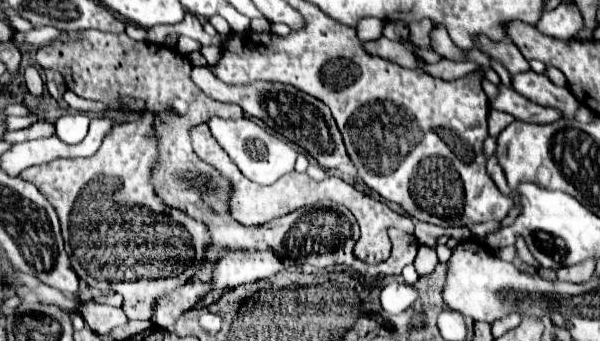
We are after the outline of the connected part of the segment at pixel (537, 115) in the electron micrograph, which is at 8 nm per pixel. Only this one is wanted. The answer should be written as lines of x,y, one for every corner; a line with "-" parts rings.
504,84
498,86
498,94
496,94
496,98
490,100
490,104
492,104
492,108
496,108
500,112
512,114
516,120
534,122
534,124
550,124
550,122
556,122
562,118
560,110
534,104

